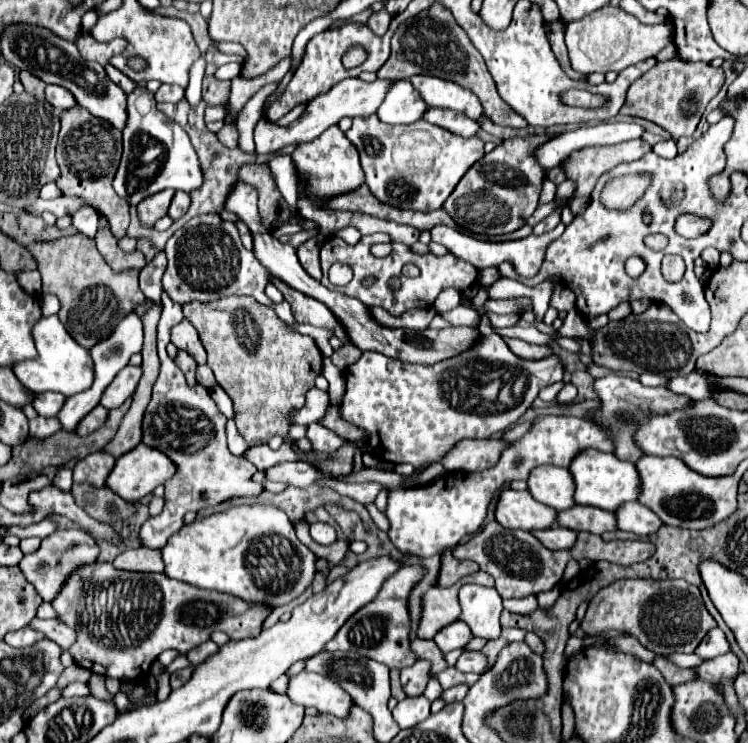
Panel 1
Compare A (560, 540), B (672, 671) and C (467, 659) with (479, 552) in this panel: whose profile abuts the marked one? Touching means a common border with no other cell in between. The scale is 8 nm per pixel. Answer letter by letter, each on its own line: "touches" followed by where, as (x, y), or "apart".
A: touches (545, 545)
B: apart
C: apart

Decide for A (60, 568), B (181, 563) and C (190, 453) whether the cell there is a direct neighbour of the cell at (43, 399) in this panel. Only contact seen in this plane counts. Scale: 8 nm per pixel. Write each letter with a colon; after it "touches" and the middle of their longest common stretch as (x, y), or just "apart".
A: apart
B: apart
C: apart

